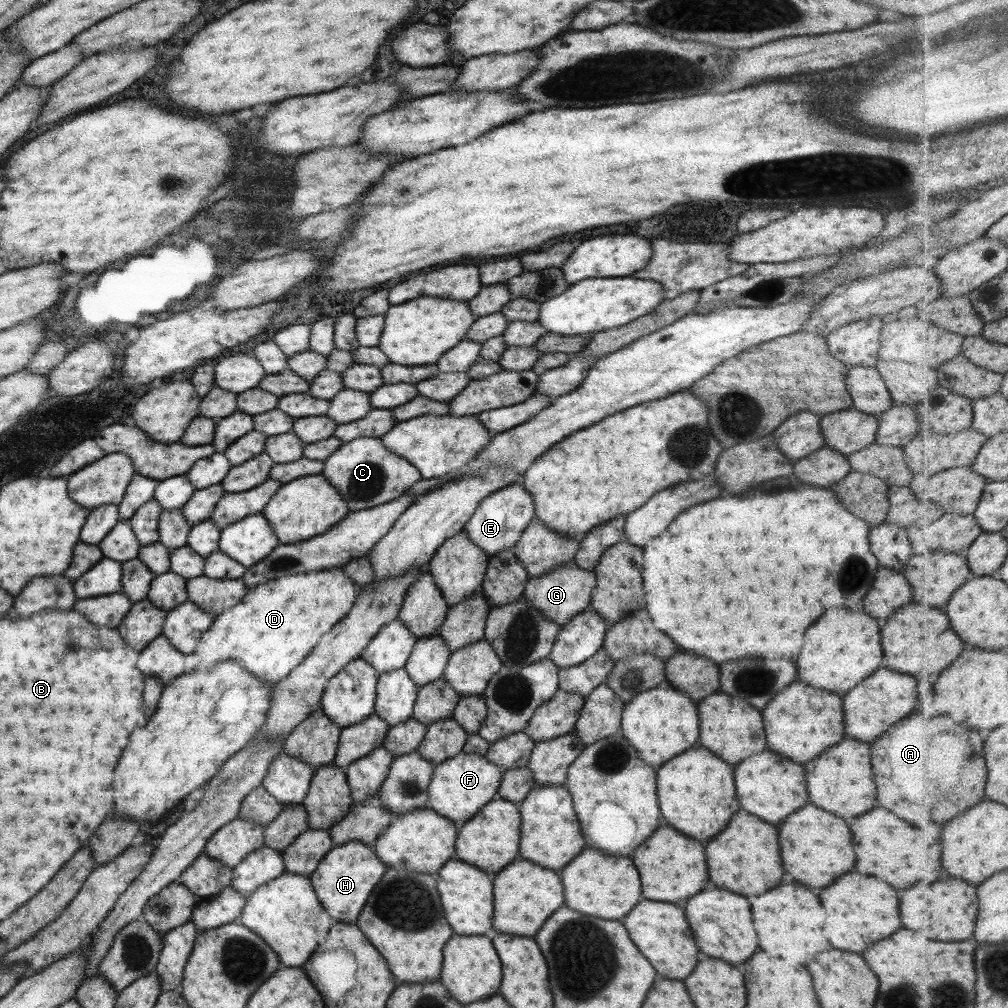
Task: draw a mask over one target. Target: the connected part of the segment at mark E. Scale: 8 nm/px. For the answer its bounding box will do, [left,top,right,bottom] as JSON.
[462,481,534,556]

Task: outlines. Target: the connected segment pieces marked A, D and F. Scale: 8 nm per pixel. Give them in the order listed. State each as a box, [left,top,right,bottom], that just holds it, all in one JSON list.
[[871,716,987,826],[184,566,358,685],[427,753,502,828]]

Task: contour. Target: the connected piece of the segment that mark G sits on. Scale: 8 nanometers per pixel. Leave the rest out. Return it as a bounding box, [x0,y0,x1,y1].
[522,562,596,625]

